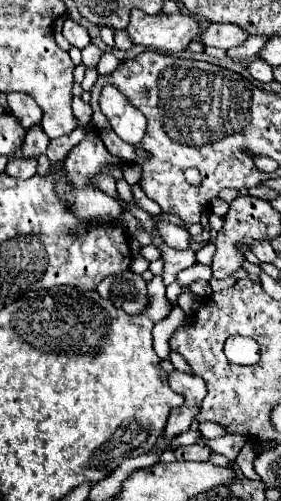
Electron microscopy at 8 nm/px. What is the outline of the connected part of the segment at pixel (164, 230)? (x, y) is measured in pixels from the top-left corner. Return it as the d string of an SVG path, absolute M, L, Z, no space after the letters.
M154 215L154 229L164 239L164 243L172 249L188 249L190 247L190 233L184 225L176 225L172 221L166 221L162 215Z

